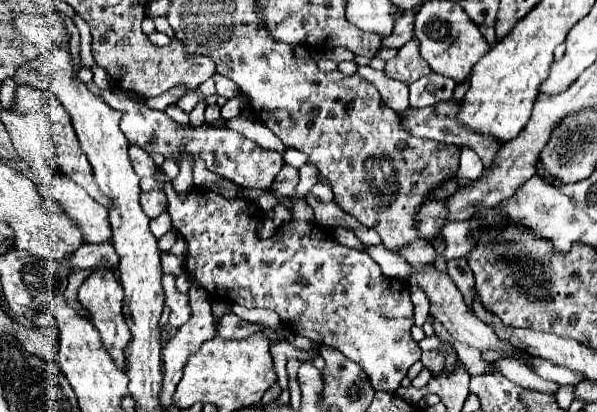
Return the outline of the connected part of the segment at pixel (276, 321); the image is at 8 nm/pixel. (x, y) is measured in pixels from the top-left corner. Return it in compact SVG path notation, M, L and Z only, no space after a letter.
M230 304L230 312L240 316L242 320L262 324L262 326L280 326L280 318L274 310L250 310L240 304Z

